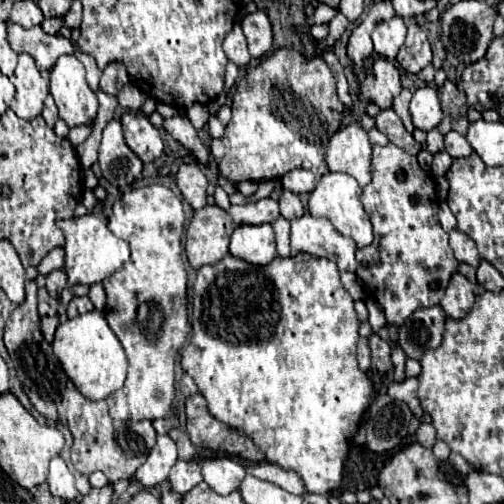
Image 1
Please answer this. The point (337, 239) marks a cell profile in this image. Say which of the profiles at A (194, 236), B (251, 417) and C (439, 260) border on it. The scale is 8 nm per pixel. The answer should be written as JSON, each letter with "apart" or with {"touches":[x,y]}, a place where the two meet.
{"A":"apart","B":{"touches":[318,257]},"C":{"touches":[356,260]}}

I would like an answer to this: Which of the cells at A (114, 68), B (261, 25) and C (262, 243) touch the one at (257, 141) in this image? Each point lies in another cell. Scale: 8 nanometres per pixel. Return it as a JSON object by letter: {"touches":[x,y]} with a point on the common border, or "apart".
{"A":"apart","B":{"touches":[266,55]},"C":"apart"}

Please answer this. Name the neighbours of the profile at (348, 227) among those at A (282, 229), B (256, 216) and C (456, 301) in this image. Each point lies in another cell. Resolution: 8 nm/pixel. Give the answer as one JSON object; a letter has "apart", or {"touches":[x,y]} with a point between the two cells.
{"A":"apart","B":"apart","C":"apart"}

